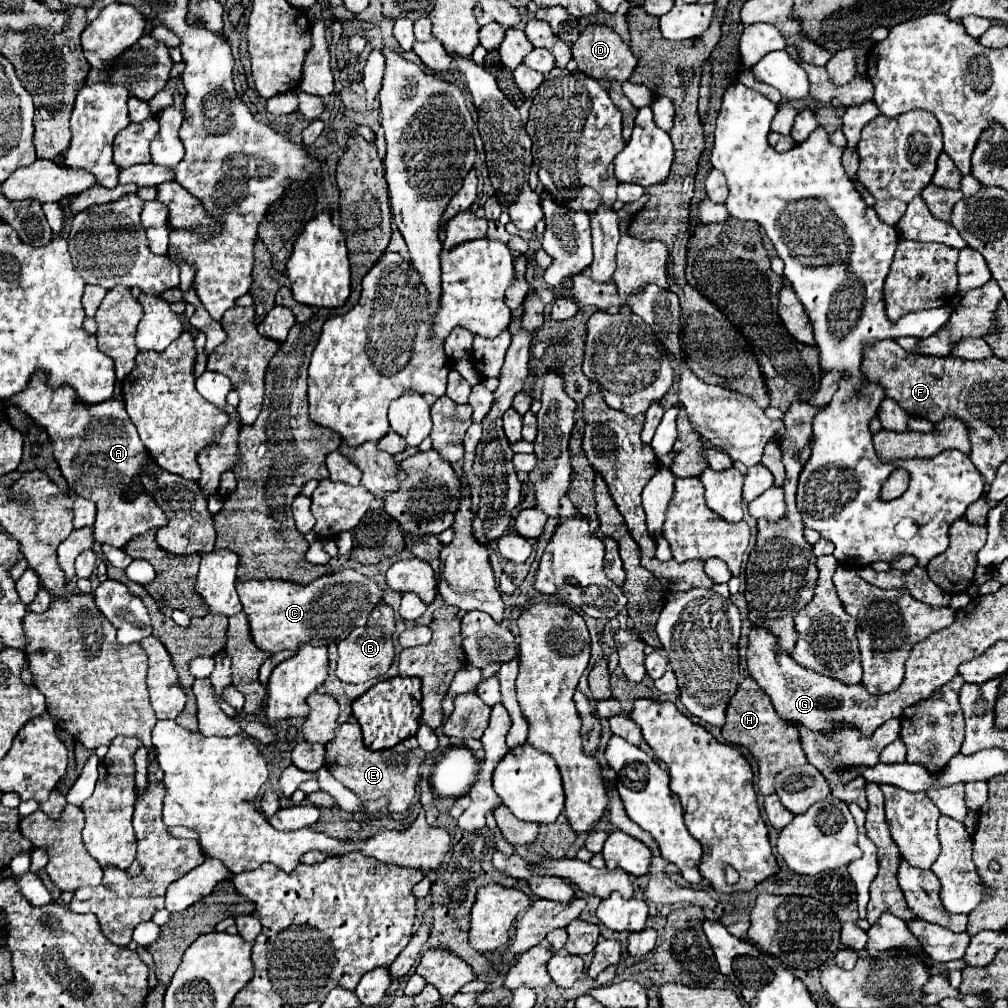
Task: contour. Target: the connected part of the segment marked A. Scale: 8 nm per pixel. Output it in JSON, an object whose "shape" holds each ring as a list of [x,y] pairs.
{"shape":[[[33,373],[29,389],[25,389],[25,393],[17,393],[17,397],[5,401],[3,405],[19,407],[37,425],[45,427],[69,489],[97,505],[95,539],[99,543],[123,549],[131,541],[131,537],[167,525],[165,513],[147,493],[139,493],[129,501],[125,499],[127,487],[131,485],[133,477],[141,477],[147,471],[151,457],[143,447],[123,401],[109,399],[101,405],[77,405],[73,397],[77,395],[67,385],[63,385],[61,389],[49,389],[49,385],[45,385],[45,373]]]}

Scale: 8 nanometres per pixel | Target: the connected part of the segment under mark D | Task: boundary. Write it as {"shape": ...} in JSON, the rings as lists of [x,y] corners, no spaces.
{"shape":[[[589,25],[585,31],[581,31],[579,39],[575,41],[573,49],[573,59],[577,61],[579,71],[583,71],[587,77],[593,79],[607,79],[607,81],[629,81],[631,73],[637,67],[637,59],[631,53],[629,45],[621,41],[621,37],[605,25]]]}

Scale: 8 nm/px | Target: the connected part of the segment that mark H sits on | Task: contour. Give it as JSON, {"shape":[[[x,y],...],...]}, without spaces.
{"shape":[[[747,677],[739,685],[737,693],[731,697],[731,701],[727,705],[725,715],[727,715],[727,721],[725,721],[725,727],[721,727],[721,733],[723,733],[725,741],[729,741],[733,745],[743,745],[757,759],[757,763],[759,763],[759,791],[763,795],[775,793],[773,779],[779,771],[807,763],[805,751],[799,741],[799,729],[781,721],[781,717],[777,717],[767,693],[751,677]]]}

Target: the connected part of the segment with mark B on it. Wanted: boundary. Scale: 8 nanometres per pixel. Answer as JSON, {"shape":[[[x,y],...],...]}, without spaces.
{"shape":[[[379,603],[371,615],[365,627],[357,627],[351,631],[351,635],[341,641],[339,647],[339,659],[337,659],[337,669],[335,675],[343,683],[365,683],[369,679],[381,677],[387,673],[387,669],[393,663],[393,631],[395,631],[395,619],[393,619],[393,609],[389,605]]]}

